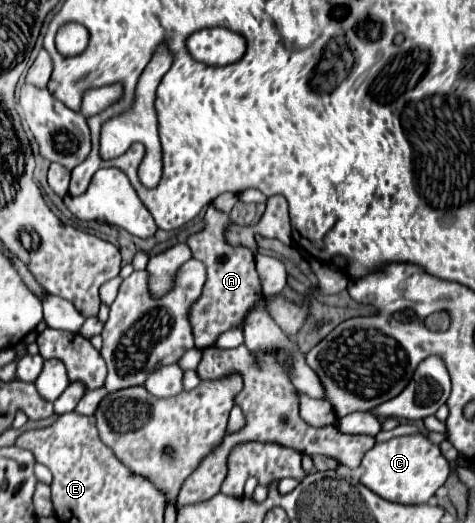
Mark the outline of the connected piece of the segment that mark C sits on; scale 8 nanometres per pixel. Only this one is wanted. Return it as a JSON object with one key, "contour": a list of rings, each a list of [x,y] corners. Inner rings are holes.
{"contour":[[[405,435],[393,437],[385,443],[377,443],[365,457],[363,457],[363,475],[361,483],[367,485],[373,493],[383,499],[395,503],[427,503],[435,491],[447,481],[451,467],[449,461],[443,457],[437,445],[433,445],[423,435]]]}

